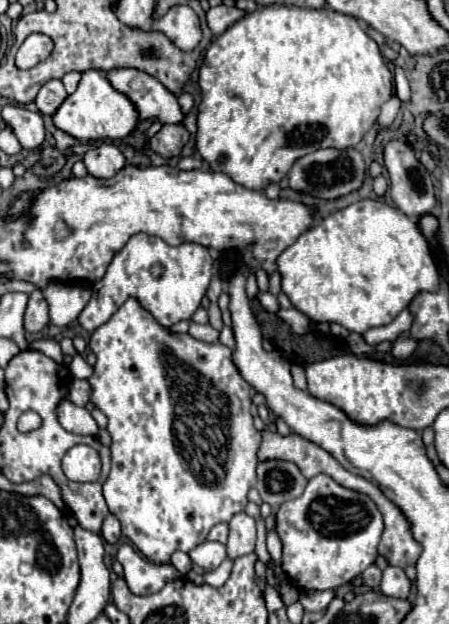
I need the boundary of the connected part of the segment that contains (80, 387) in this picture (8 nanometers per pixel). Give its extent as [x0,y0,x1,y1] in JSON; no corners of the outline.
[68,380,92,406]

